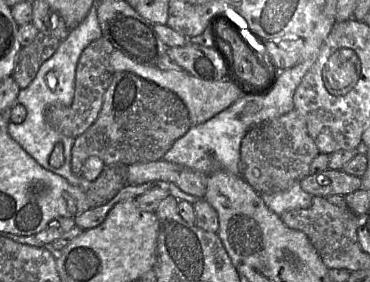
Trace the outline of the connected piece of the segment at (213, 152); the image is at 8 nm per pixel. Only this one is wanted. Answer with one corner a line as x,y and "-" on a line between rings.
319,52
311,58
299,61
293,67
283,70
276,85
262,95
243,94
237,101
221,111
208,121
192,126
187,133
175,141
162,160
176,163
204,174
211,174
217,168
242,176
239,160
241,157
241,144
246,132
253,126
259,125
295,108
294,94
297,86
307,71
315,63

